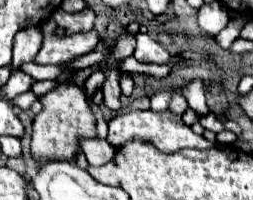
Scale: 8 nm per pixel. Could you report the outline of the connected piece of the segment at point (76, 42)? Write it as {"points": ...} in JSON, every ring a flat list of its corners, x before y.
{"points":[[52,17,44,19,40,29,44,35,42,49,38,51,34,63,38,65,64,65,76,57,82,57,90,51,94,51,100,43,98,31,86,31,86,33,74,33,74,35,58,35,56,33,56,21]]}

